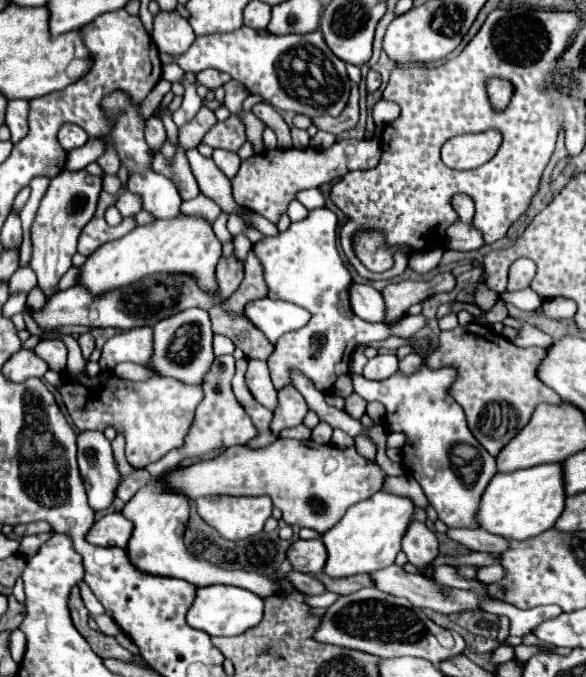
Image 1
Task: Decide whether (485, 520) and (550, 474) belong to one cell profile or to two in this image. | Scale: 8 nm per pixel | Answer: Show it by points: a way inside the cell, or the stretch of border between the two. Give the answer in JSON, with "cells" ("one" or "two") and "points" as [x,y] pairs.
{"cells":"one","points":[[515,507],[545,473]]}

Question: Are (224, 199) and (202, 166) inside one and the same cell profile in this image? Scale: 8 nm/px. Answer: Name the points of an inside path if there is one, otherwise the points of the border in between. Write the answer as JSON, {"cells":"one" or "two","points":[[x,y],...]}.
{"cells":"one","points":[[209,185]]}

